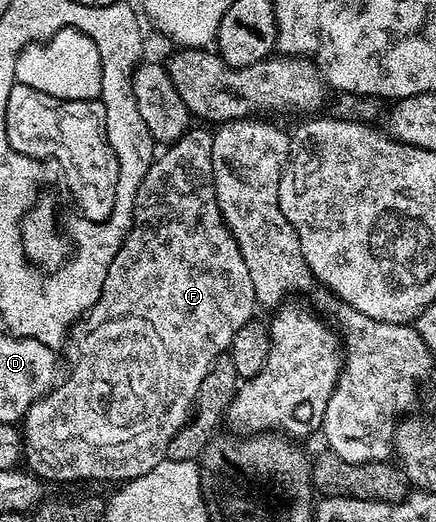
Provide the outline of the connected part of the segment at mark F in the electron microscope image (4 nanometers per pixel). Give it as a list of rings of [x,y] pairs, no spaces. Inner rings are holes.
[[[196,127],[189,128],[188,132],[183,133],[176,140],[176,144],[169,145],[163,150],[164,154],[157,156],[153,160],[152,166],[146,171],[146,175],[142,179],[142,183],[138,187],[136,192],[136,202],[132,208],[132,228],[128,230],[126,239],[122,243],[122,247],[118,251],[118,255],[114,255],[114,259],[110,263],[110,267],[106,271],[106,279],[104,280],[104,287],[101,293],[101,306],[106,306],[118,313],[120,313],[120,325],[104,325],[100,329],[100,333],[104,338],[101,339],[100,345],[92,345],[92,341],[88,337],[94,337],[98,333],[96,326],[91,325],[88,319],[81,319],[72,326],[71,340],[67,342],[66,350],[68,349],[68,365],[72,370],[67,373],[66,376],[57,384],[56,388],[51,389],[49,393],[45,393],[44,396],[39,397],[37,401],[28,409],[28,412],[24,414],[22,418],[22,457],[26,462],[28,460],[27,468],[31,472],[35,473],[37,477],[43,479],[45,482],[51,483],[51,481],[116,481],[115,483],[123,483],[125,481],[133,481],[138,479],[138,475],[146,475],[146,471],[154,471],[154,467],[158,467],[158,463],[165,460],[168,455],[168,449],[173,445],[174,438],[172,437],[181,432],[187,426],[190,420],[190,414],[194,409],[194,402],[198,395],[198,387],[202,387],[202,379],[206,379],[206,371],[210,371],[210,367],[215,363],[219,357],[225,356],[231,350],[232,340],[234,339],[234,331],[238,331],[242,327],[242,323],[253,320],[254,311],[257,312],[258,306],[256,303],[256,296],[254,295],[254,283],[250,283],[250,270],[246,268],[246,259],[242,259],[242,251],[238,251],[238,243],[230,235],[230,231],[226,227],[226,223],[222,219],[220,214],[220,208],[218,207],[218,199],[216,198],[216,192],[214,191],[214,183],[212,182],[212,133],[209,130],[196,129]],[[132,309],[160,309],[160,333],[156,330],[156,325],[152,321],[147,321],[140,313],[135,313]]]

